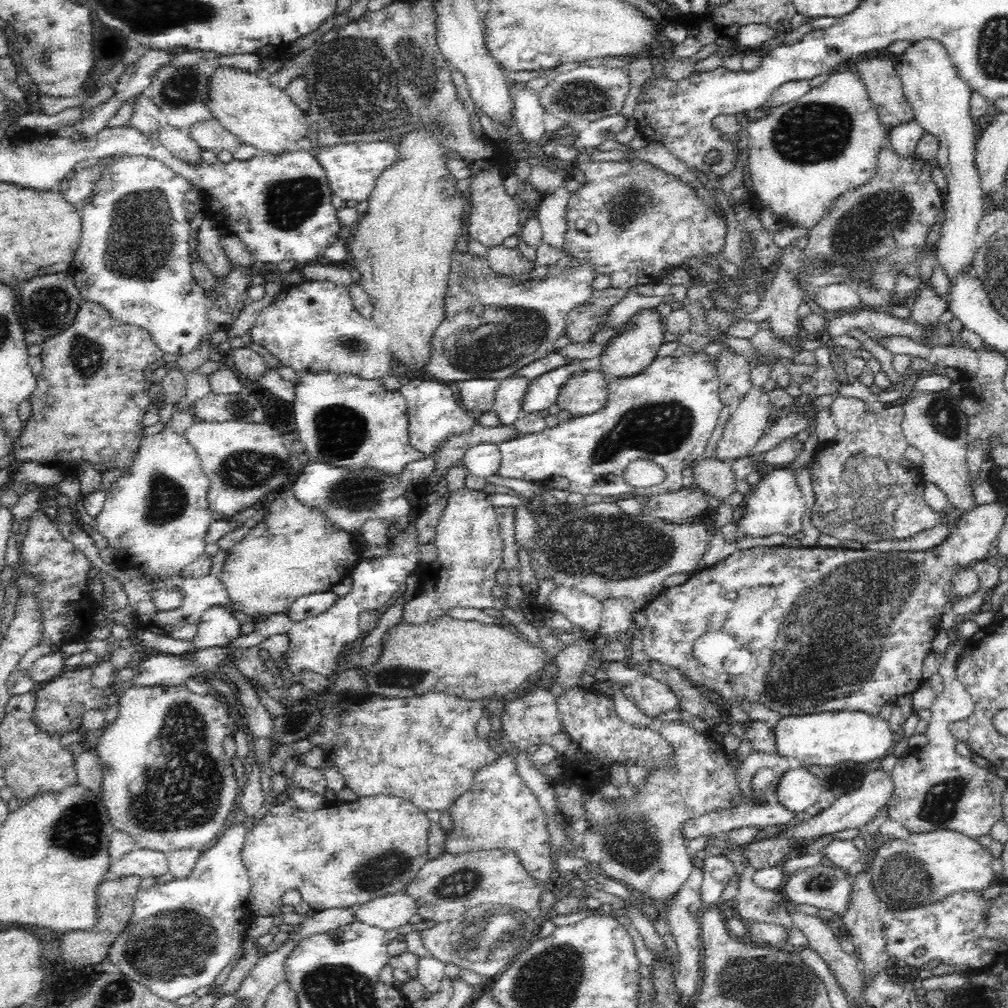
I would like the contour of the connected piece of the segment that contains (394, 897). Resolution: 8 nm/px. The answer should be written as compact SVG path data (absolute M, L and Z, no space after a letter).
M407 886L396 890L396 892L390 892L384 896L378 898L373 898L372 900L363 902L362 904L354 907L354 913L356 913L356 918L364 923L382 928L385 931L395 930L400 928L400 926L406 926L410 924L410 918L418 912L418 901L414 899L407 892Z

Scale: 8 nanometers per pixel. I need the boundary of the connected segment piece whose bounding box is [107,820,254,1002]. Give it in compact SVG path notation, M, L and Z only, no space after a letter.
M238 821L224 832L214 846L201 852L196 868L188 879L174 878L165 884L139 889L128 926L116 937L107 959L128 978L149 988L158 998L175 1002L194 994L198 988L210 986L216 976L236 957L253 915L249 903L251 883L243 862L247 824Z

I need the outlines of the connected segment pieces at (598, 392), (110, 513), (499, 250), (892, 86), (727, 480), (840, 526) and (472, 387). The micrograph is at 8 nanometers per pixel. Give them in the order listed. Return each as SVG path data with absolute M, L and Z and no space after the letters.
M598 370L574 374L563 384L558 405L572 416L593 414L608 400L609 382Z
M168 428L143 437L133 456L132 464L123 469L122 476L116 482L112 482L108 488L101 488L106 495L105 503L100 514L94 518L96 532L106 538L108 546L114 550L115 559L112 563L120 569L141 572L141 576L147 580L145 594L160 613L183 608L184 593L174 585L168 585L164 578L180 575L187 564L204 552L206 544L203 536L206 536L212 522L220 518L209 509L207 492L210 482L202 473L200 464L196 464L196 454L183 435Z
M495 244L491 246L487 253L490 267L498 275L512 276L512 273L526 272L528 268L536 266L534 262L526 259L520 249L506 248L506 246Z
M877 55L848 63L851 64L864 79L868 95L876 107L879 123L890 139L893 129L915 118L914 109L904 95L900 77L893 67L894 62Z
M716 457L694 462L691 467L693 483L706 489L724 504L728 504L728 498L735 492L736 478L730 463L716 460Z
M828 347L815 348L817 361L812 376L808 379L815 384L814 396L836 396L829 407L831 416L838 426L836 438L820 443L813 455L811 463L812 488L815 496L811 519L821 534L830 534L843 543L845 540L856 540L861 543L882 540L908 540L918 532L928 530L940 524L944 517L940 512L932 510L924 501L923 473L920 467L914 466L905 456L908 442L901 427L904 409L898 404L889 404L877 414L866 410L866 403L855 397L840 396L842 390L833 362L830 362Z
M488 379L456 381L458 394L460 394L460 407L476 416L491 412L498 385L498 380Z

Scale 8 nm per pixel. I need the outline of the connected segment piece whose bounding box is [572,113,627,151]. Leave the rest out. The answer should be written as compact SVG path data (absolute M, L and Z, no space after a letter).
M618 113L595 120L594 122L578 122L575 129L579 131L578 138L574 141L574 148L579 150L591 150L604 141L616 139L616 135L622 132L626 126L626 116Z

